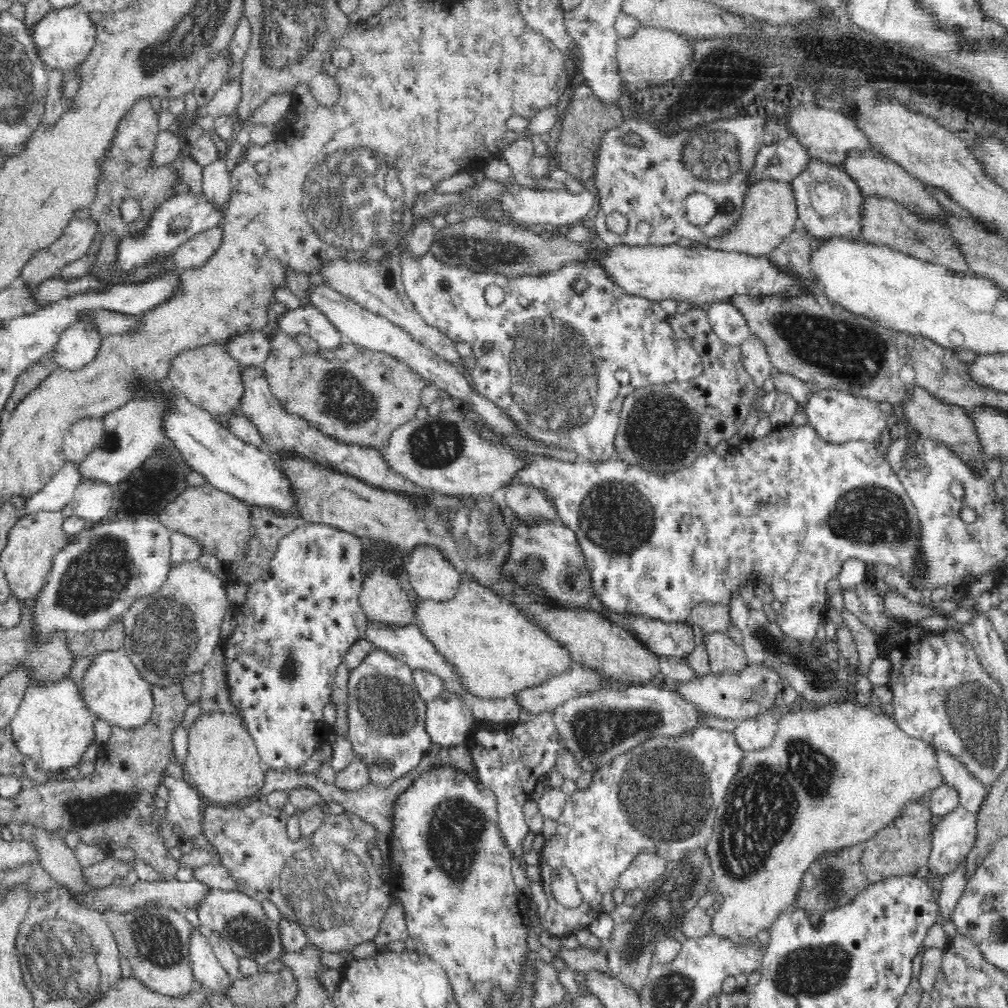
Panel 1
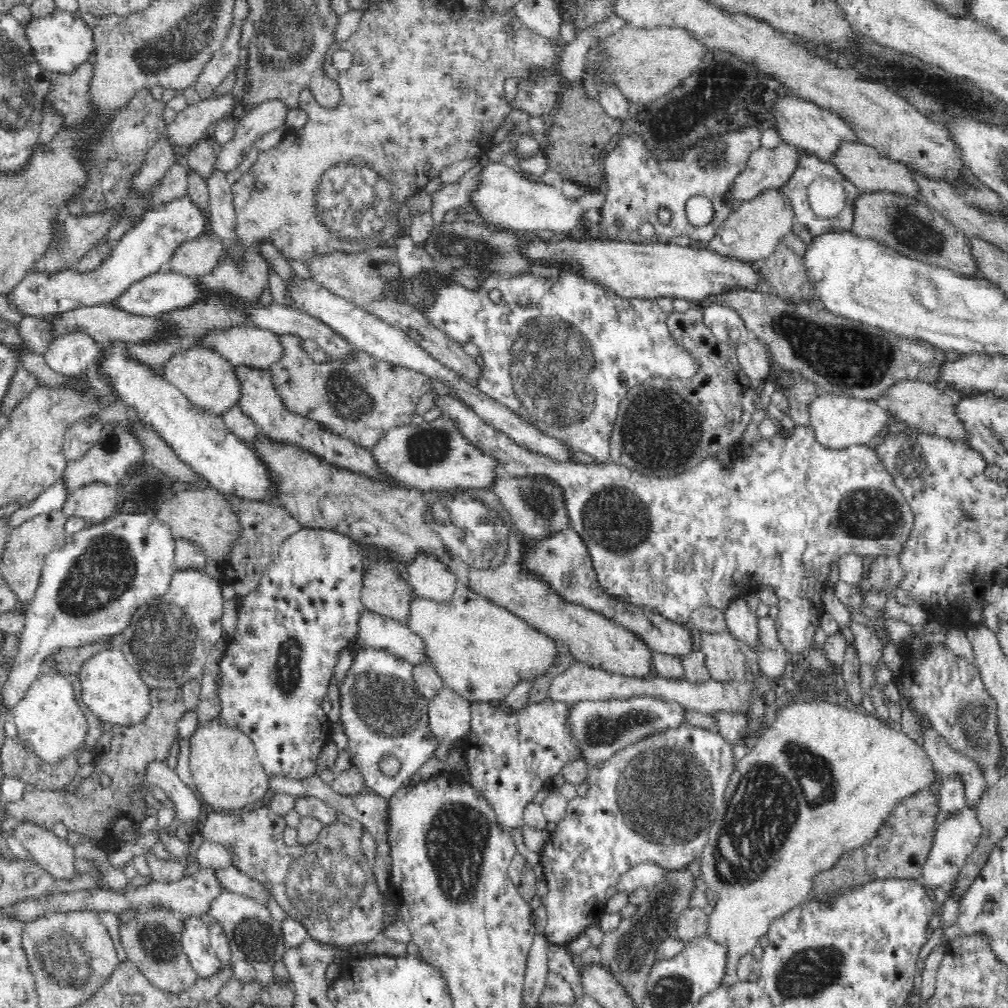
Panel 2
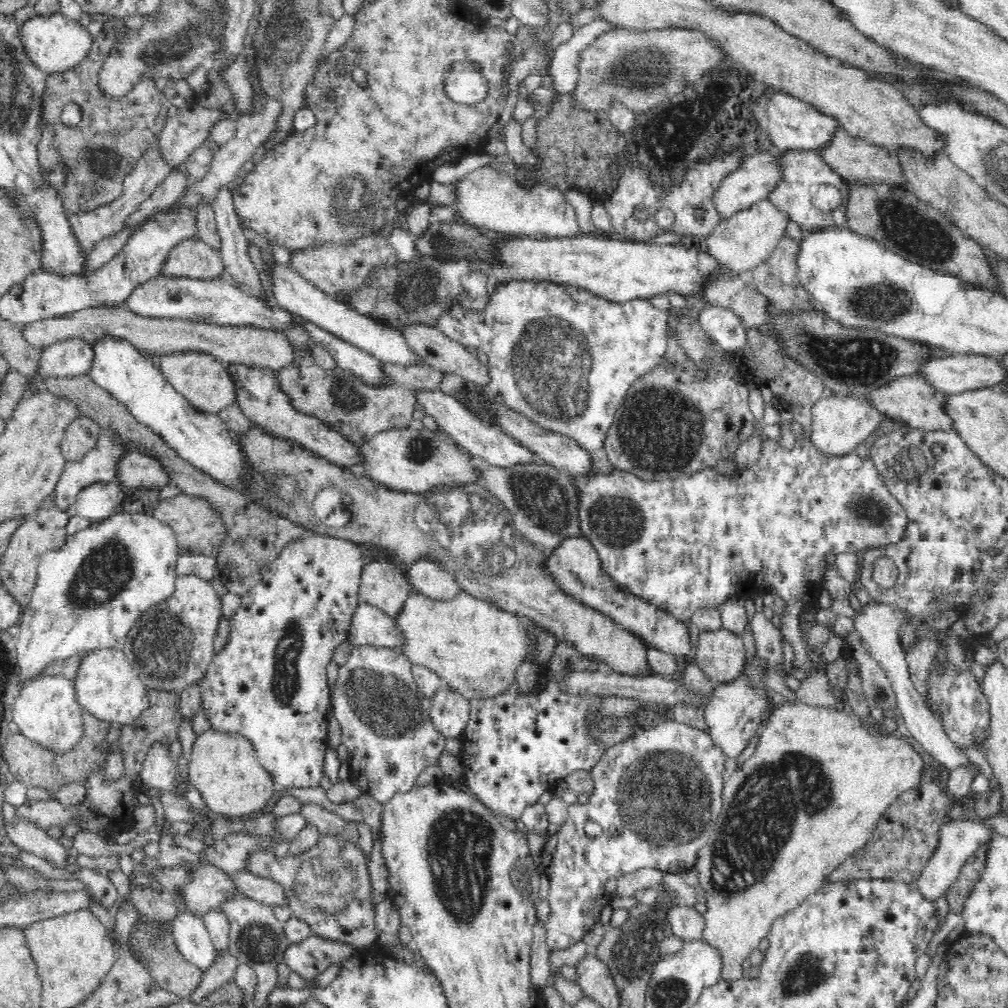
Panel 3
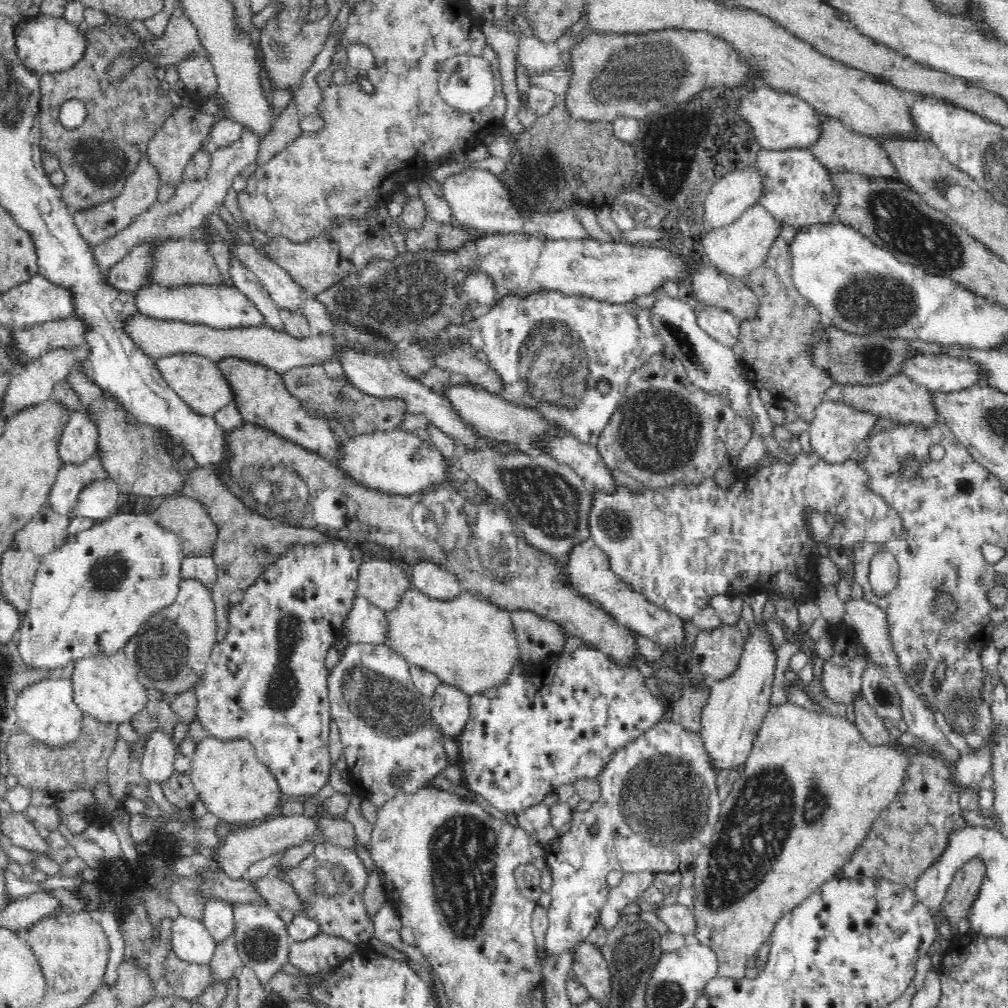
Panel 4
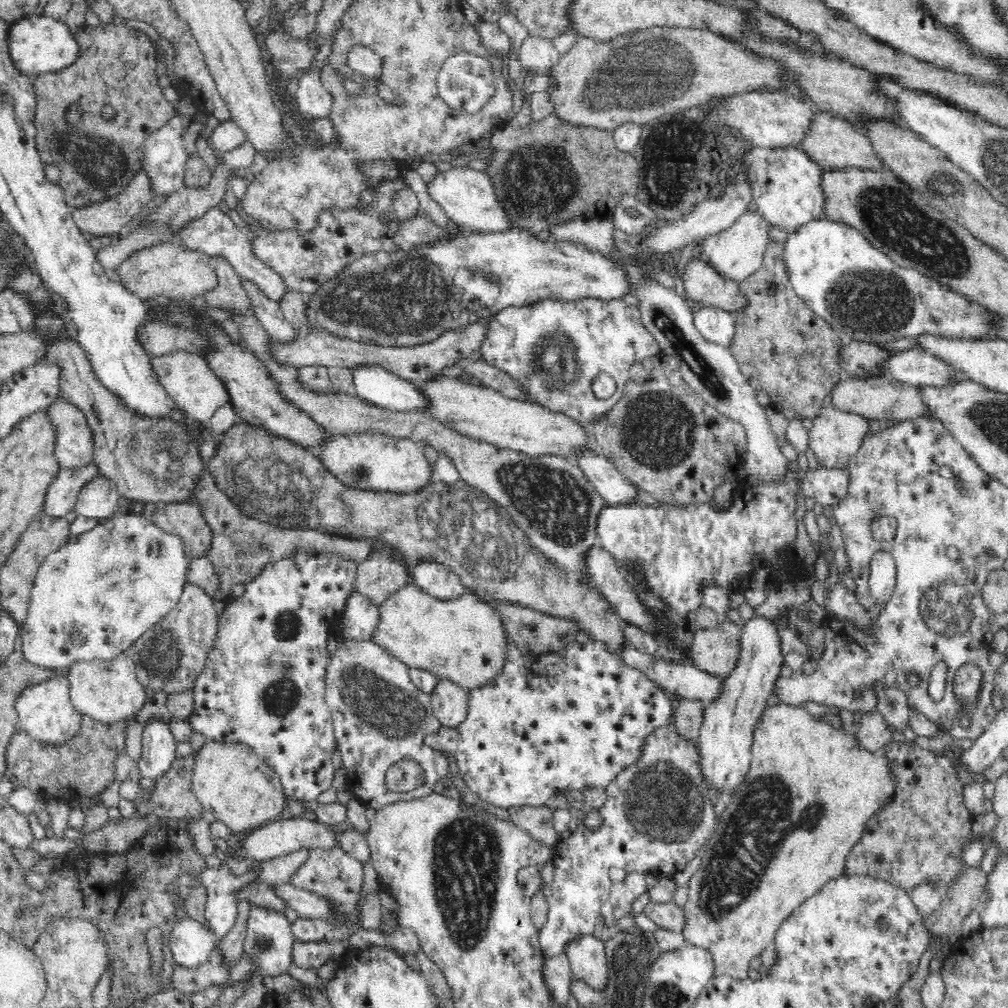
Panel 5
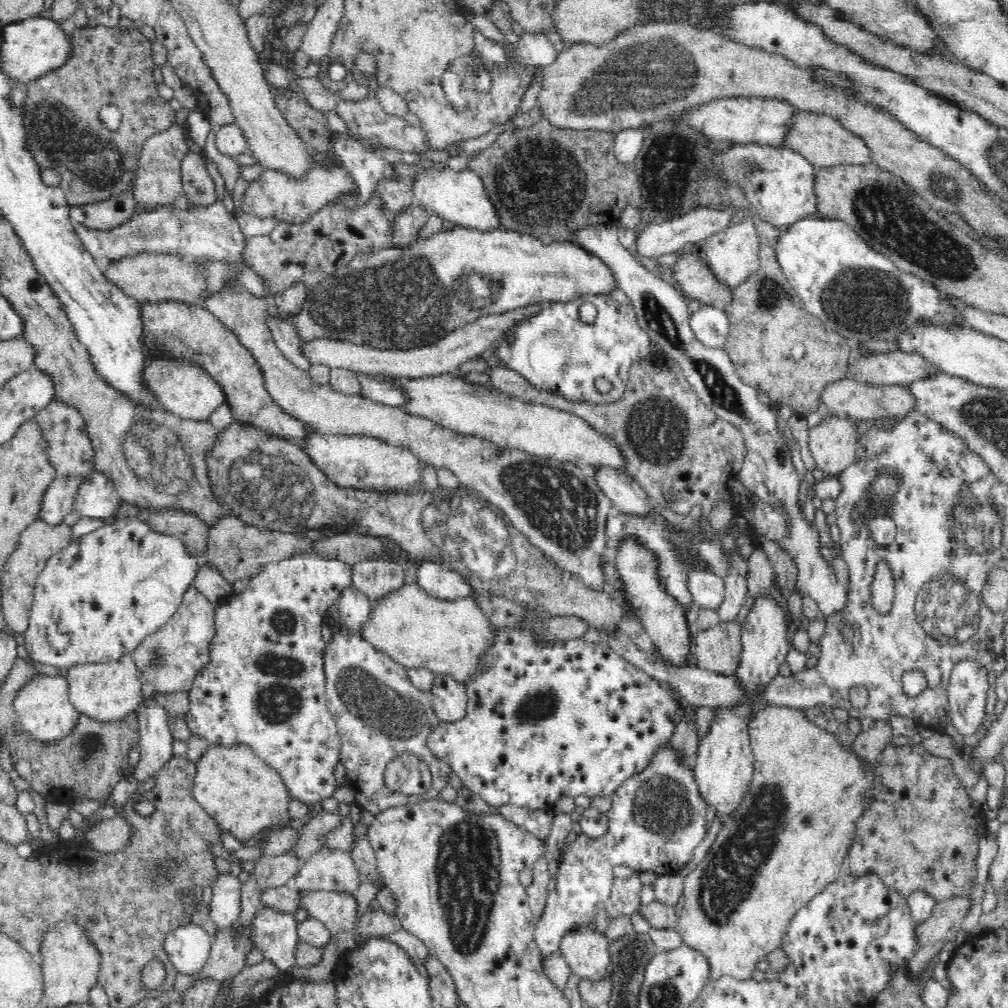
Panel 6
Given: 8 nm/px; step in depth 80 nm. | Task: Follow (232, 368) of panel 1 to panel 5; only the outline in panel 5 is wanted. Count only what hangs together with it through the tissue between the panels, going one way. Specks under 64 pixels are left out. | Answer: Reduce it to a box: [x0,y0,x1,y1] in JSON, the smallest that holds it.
[151,351,230,422]

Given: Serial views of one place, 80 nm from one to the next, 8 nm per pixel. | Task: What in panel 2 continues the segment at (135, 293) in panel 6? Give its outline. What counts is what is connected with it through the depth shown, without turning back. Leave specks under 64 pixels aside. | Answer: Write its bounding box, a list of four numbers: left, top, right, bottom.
[166,230,223,278]

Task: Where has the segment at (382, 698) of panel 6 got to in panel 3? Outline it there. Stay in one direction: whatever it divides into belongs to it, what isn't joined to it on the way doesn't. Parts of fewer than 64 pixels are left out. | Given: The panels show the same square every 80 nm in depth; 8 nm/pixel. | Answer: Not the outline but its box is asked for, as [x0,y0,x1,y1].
[330,645,445,804]

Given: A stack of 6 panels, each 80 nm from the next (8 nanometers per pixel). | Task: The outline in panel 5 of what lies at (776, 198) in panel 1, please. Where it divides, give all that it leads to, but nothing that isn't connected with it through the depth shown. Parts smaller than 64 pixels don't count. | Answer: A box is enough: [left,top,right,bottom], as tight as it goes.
[700,210,770,283]

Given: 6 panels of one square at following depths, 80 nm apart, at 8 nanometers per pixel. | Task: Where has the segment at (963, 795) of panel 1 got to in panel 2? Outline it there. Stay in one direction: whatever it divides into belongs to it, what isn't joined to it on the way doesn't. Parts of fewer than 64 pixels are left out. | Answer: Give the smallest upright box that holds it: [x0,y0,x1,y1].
[921,723,989,809]

